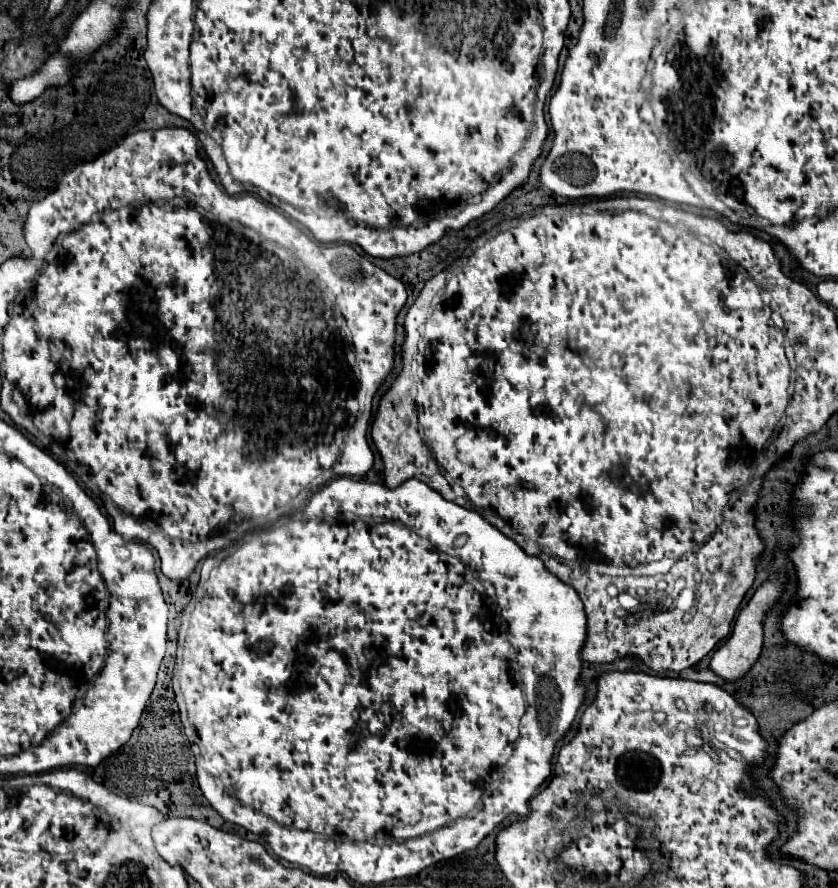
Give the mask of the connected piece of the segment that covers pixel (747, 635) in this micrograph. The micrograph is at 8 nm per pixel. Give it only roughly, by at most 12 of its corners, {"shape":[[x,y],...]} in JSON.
{"shape":[[769,577],[739,613],[711,669],[733,681],[747,673],[763,647],[765,611],[781,593]]}

